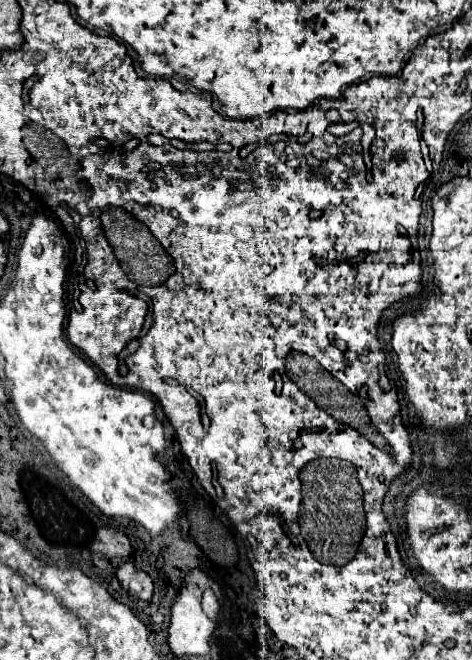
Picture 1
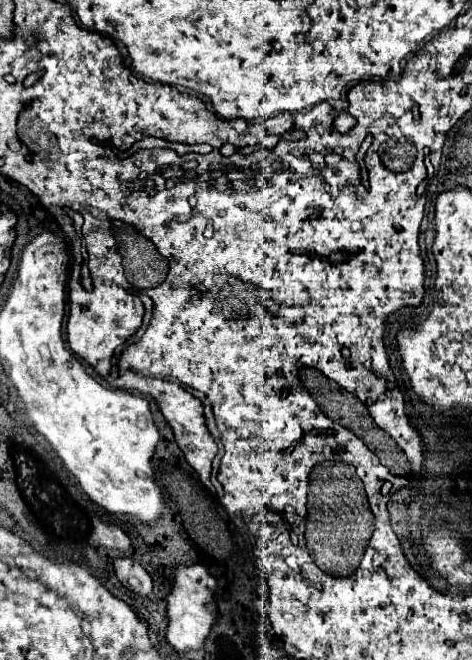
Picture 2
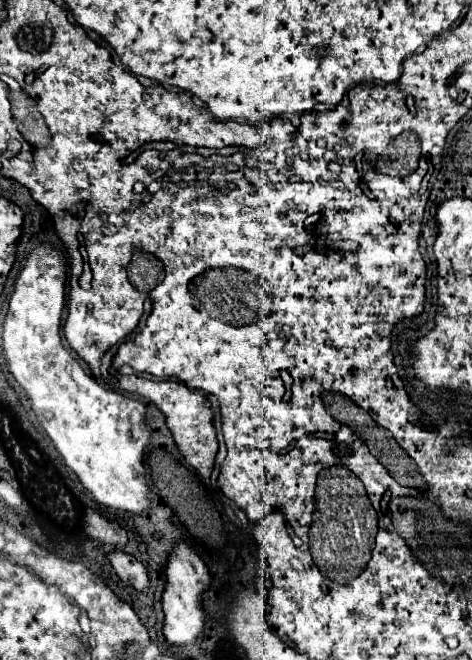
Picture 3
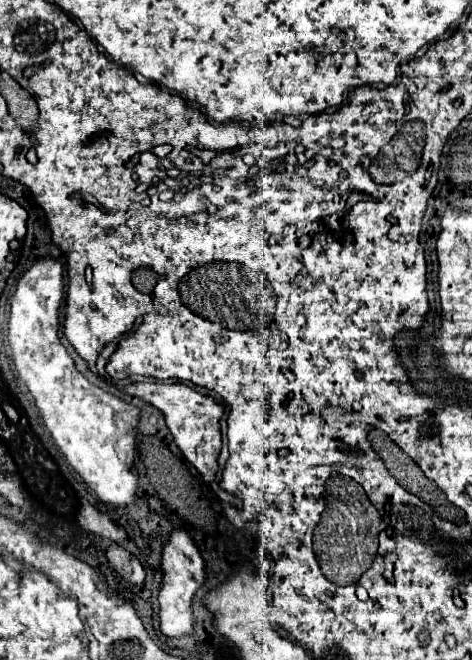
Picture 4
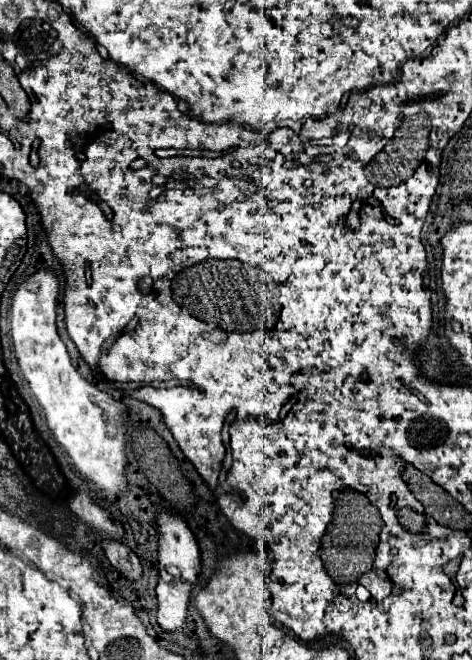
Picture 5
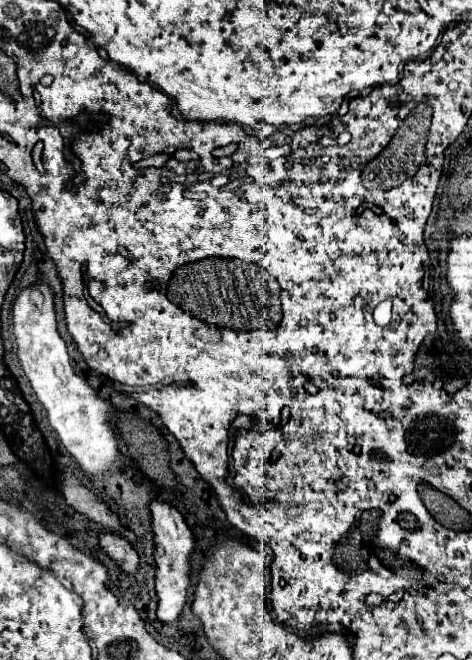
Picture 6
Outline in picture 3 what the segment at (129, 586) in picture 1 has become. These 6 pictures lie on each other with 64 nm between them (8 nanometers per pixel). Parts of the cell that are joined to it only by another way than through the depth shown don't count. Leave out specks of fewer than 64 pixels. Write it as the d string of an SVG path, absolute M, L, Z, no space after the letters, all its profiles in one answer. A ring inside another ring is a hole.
M112 552L108 558L110 558L114 572L118 574L118 578L124 584L130 584L136 590L148 590L150 588L150 578L146 574L146 568L134 556L130 556L126 552Z

